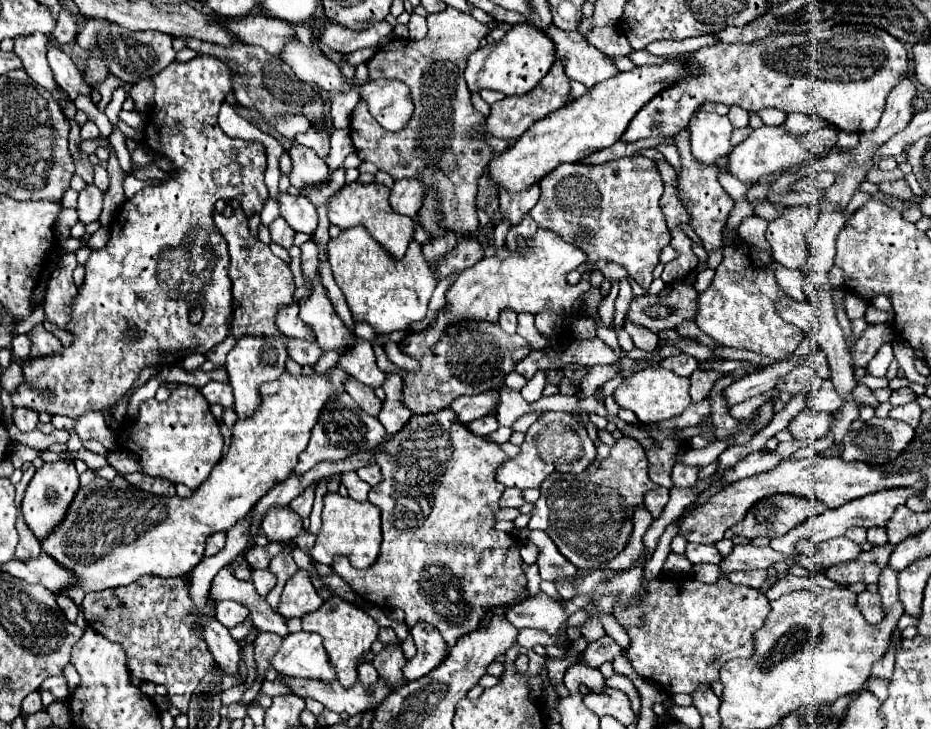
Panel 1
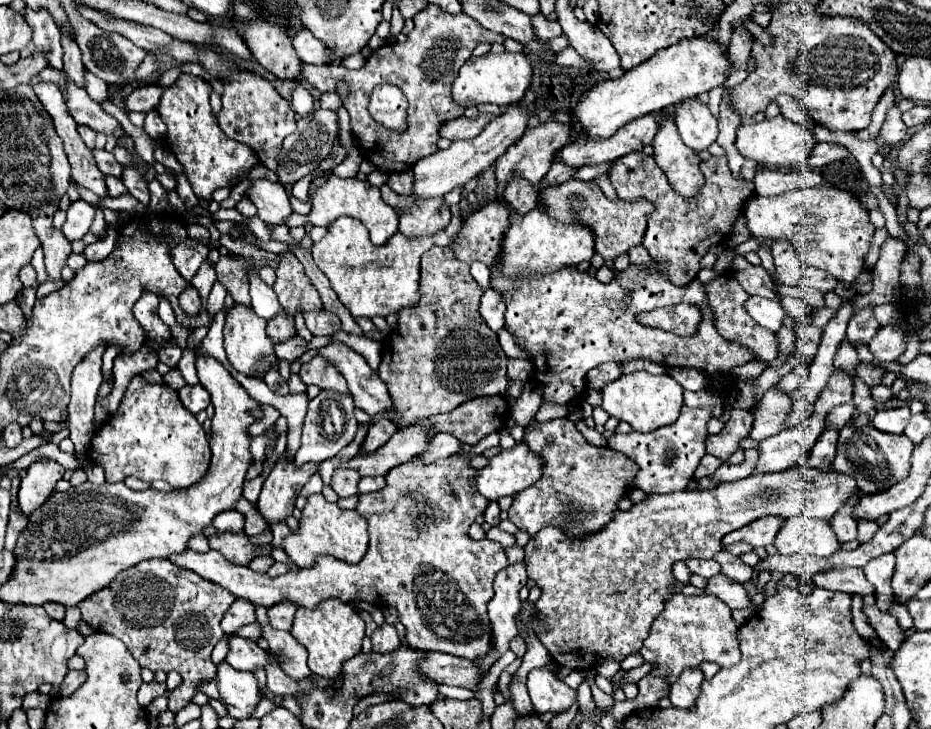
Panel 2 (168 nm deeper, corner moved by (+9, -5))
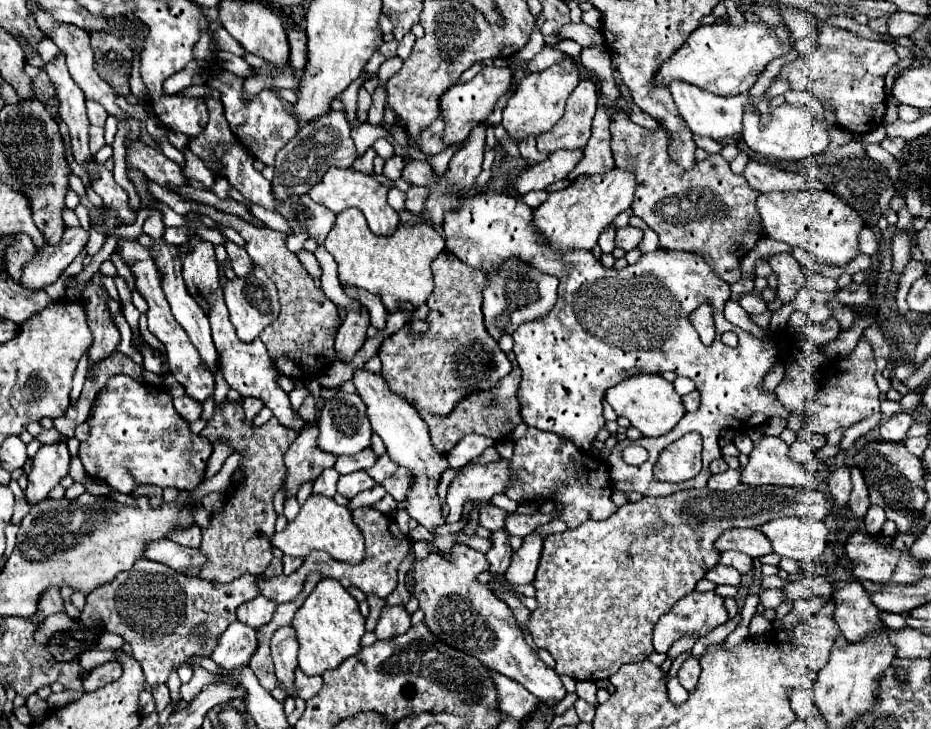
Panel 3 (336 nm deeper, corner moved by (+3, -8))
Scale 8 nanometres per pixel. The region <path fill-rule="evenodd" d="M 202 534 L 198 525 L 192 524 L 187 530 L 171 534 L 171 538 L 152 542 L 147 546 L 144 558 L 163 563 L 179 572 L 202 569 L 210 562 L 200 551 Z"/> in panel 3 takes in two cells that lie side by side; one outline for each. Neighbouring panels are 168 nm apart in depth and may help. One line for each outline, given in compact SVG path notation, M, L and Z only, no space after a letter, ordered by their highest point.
M192 524L187 530L171 534L171 541L183 545L183 547L200 548L202 534L198 525Z
M171 538L152 542L147 546L144 558L163 563L179 572L202 569L210 562L199 548L183 547L183 545L171 541Z

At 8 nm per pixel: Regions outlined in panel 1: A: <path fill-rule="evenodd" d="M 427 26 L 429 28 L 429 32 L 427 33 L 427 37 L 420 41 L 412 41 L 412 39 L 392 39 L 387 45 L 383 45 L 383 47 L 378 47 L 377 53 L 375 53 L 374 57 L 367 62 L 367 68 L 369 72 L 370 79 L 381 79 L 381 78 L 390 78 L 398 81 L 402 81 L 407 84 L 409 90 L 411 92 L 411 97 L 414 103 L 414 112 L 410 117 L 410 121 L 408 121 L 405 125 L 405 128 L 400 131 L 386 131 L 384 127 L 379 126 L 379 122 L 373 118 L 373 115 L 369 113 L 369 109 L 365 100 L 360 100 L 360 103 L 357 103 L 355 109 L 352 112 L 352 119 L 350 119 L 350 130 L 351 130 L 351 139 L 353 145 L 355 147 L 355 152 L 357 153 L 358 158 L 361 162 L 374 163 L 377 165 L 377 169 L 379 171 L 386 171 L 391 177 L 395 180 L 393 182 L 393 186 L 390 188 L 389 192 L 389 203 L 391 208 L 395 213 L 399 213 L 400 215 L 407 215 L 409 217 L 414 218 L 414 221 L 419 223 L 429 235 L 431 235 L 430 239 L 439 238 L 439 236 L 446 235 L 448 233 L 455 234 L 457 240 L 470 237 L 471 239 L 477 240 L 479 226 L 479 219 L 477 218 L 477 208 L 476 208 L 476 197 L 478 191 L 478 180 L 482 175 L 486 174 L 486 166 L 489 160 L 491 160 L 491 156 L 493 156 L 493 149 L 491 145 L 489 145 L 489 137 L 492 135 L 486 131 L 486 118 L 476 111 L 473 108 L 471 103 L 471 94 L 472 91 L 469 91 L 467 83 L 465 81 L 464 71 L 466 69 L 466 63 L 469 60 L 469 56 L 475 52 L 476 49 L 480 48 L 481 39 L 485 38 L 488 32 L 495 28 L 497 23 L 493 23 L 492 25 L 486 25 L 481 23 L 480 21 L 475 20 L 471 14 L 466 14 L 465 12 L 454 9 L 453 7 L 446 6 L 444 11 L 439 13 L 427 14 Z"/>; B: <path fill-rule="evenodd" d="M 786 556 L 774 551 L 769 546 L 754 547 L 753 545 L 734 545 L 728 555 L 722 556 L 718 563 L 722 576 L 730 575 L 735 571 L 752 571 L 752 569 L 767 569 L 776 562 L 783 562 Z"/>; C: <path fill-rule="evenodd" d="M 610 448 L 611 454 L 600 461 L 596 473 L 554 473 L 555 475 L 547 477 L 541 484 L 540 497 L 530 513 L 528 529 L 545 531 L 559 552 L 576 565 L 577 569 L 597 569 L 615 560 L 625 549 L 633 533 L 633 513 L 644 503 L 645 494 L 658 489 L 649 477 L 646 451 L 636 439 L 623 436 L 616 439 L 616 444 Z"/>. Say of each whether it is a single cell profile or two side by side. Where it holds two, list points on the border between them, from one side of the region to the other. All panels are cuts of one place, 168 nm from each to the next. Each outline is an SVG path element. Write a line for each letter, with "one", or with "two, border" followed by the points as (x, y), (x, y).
A: two, border (395, 179), (397, 177), (413, 177), (421, 184), (421, 205), (414, 217)
B: one
C: one

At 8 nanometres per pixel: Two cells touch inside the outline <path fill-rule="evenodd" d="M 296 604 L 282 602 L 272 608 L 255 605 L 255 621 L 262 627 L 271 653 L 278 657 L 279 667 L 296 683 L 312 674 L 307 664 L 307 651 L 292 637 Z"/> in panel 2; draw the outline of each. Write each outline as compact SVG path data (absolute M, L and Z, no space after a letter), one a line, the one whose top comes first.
M282 602L268 608L267 615L270 626L280 631L291 632L296 611L297 606L292 602Z
M255 605L255 621L262 627L263 637L267 640L271 653L278 657L279 667L296 683L312 674L307 664L307 651L292 637L291 632L280 631L269 624L267 608Z

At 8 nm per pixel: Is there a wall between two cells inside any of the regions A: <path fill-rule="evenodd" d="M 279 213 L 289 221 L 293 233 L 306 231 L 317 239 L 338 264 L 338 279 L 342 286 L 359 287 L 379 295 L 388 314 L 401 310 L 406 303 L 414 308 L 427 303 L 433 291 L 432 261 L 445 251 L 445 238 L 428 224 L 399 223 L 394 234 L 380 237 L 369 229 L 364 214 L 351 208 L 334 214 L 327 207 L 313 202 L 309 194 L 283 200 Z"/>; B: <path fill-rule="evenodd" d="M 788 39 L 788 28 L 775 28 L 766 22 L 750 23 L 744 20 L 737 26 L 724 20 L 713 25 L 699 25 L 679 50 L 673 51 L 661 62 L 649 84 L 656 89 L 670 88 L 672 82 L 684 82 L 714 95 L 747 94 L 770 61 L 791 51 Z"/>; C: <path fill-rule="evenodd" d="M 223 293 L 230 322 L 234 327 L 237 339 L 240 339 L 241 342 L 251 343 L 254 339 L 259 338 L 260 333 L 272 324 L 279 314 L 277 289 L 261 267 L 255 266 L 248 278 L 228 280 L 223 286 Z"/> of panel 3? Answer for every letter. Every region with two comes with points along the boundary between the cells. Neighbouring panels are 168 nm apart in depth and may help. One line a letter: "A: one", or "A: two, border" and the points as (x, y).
A: two, border (336, 214), (334, 222), (323, 240), (323, 246)
B: one
C: one

